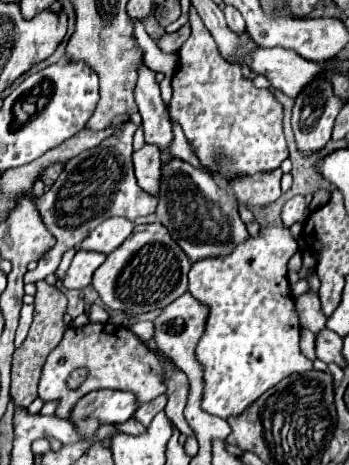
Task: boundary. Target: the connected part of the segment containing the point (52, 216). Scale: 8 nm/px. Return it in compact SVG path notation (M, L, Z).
M128 122L122 130L118 130L112 138L104 140L100 146L86 150L84 154L68 160L58 180L52 184L48 192L40 198L34 198L38 214L50 234L56 238L56 246L48 250L38 260L36 270L26 272L24 282L38 282L48 274L54 274L62 254L74 246L78 246L98 224L112 216L124 216L134 222L140 216L148 216L156 210L156 198L152 194L144 194L140 190L134 168L132 168L132 136L136 132L136 124Z

